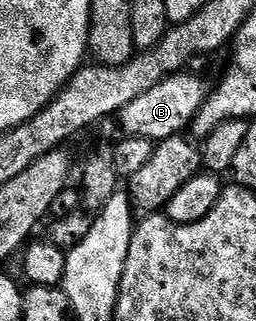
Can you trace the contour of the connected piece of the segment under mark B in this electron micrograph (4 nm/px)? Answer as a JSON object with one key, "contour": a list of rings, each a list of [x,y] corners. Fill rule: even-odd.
{"contour":[[[184,71],[175,73],[169,79],[157,83],[145,95],[133,99],[129,107],[125,107],[117,114],[117,122],[128,137],[140,137],[152,143],[158,143],[170,137],[180,136],[190,126],[191,121],[201,111],[209,92],[209,85],[206,85],[202,76]]]}

